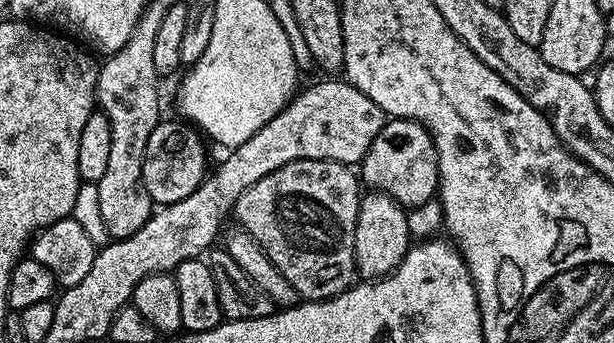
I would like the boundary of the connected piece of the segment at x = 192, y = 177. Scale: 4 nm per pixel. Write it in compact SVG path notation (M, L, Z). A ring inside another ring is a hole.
M158 122L151 132L151 140L147 140L147 152L141 162L143 180L147 192L157 204L178 202L191 196L191 192L195 192L195 188L199 188L207 177L204 146L206 143L192 125L181 122Z

